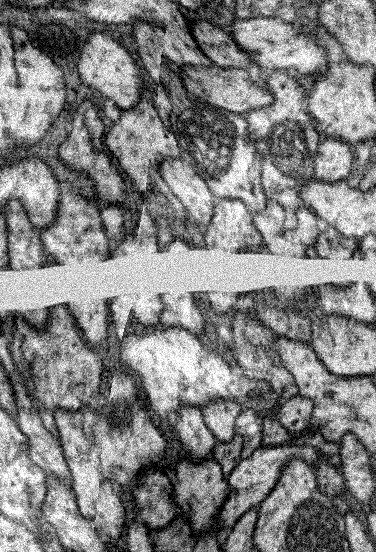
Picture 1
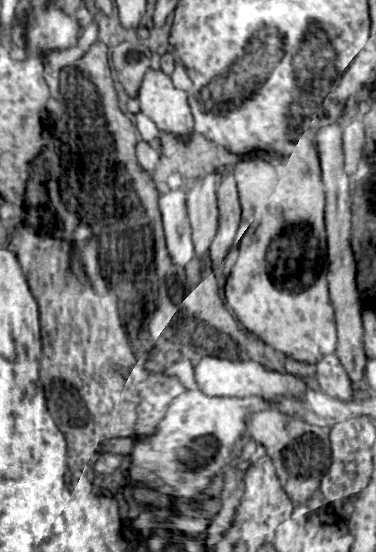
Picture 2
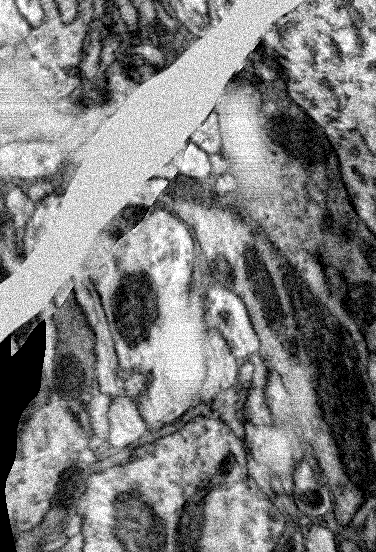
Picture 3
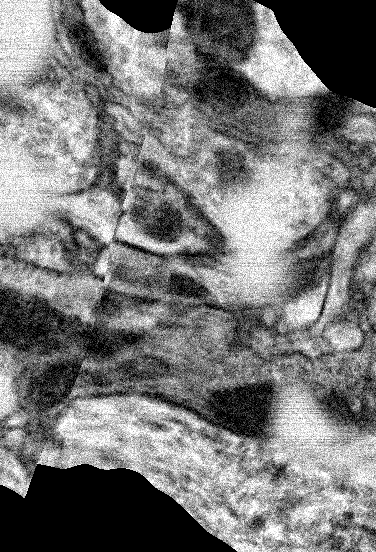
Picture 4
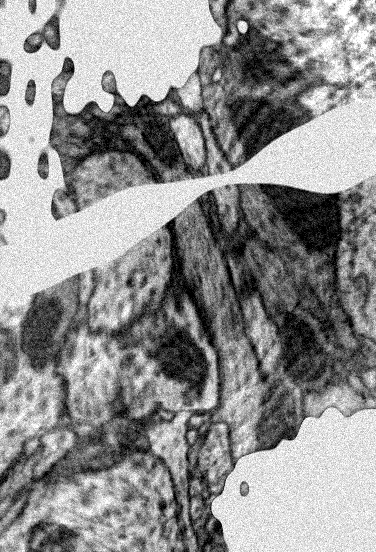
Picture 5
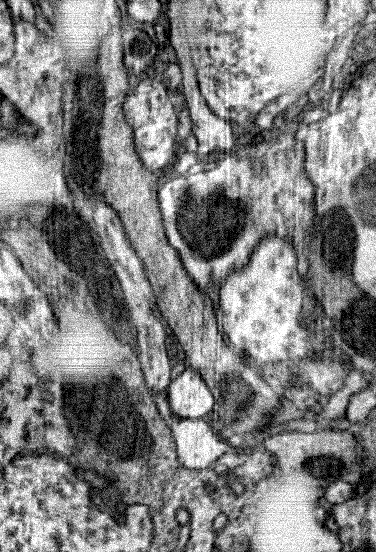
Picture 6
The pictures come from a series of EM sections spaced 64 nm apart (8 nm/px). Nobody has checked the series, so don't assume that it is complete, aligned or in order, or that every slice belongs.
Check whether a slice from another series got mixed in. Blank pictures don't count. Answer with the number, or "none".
1

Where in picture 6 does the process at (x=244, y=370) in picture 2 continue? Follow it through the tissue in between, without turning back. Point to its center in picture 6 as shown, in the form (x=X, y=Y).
(x=189, y=395)

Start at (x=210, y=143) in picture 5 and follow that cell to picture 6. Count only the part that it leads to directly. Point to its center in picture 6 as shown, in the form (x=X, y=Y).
(x=137, y=292)

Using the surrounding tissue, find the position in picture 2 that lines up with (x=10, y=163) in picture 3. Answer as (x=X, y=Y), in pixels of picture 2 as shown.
(x=324, y=407)

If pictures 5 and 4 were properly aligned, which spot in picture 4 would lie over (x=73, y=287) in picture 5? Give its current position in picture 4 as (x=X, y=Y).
(x=254, y=137)

